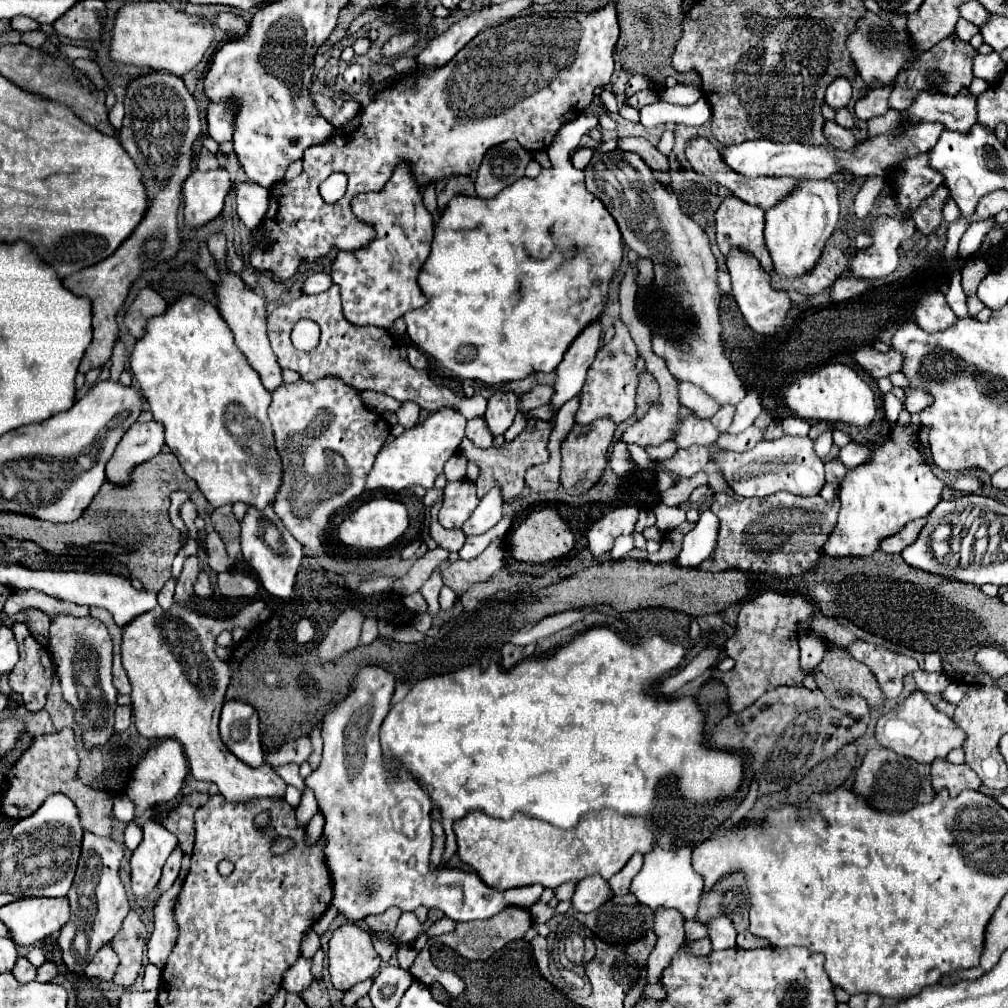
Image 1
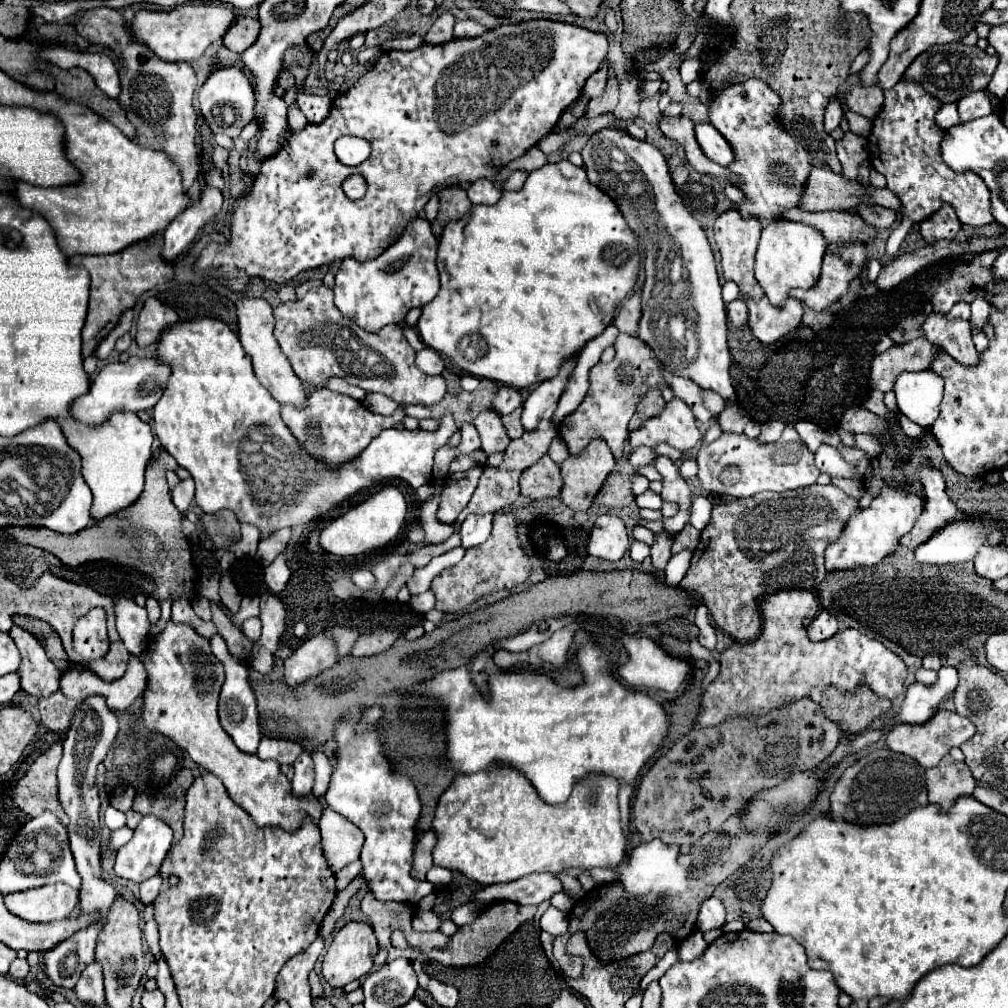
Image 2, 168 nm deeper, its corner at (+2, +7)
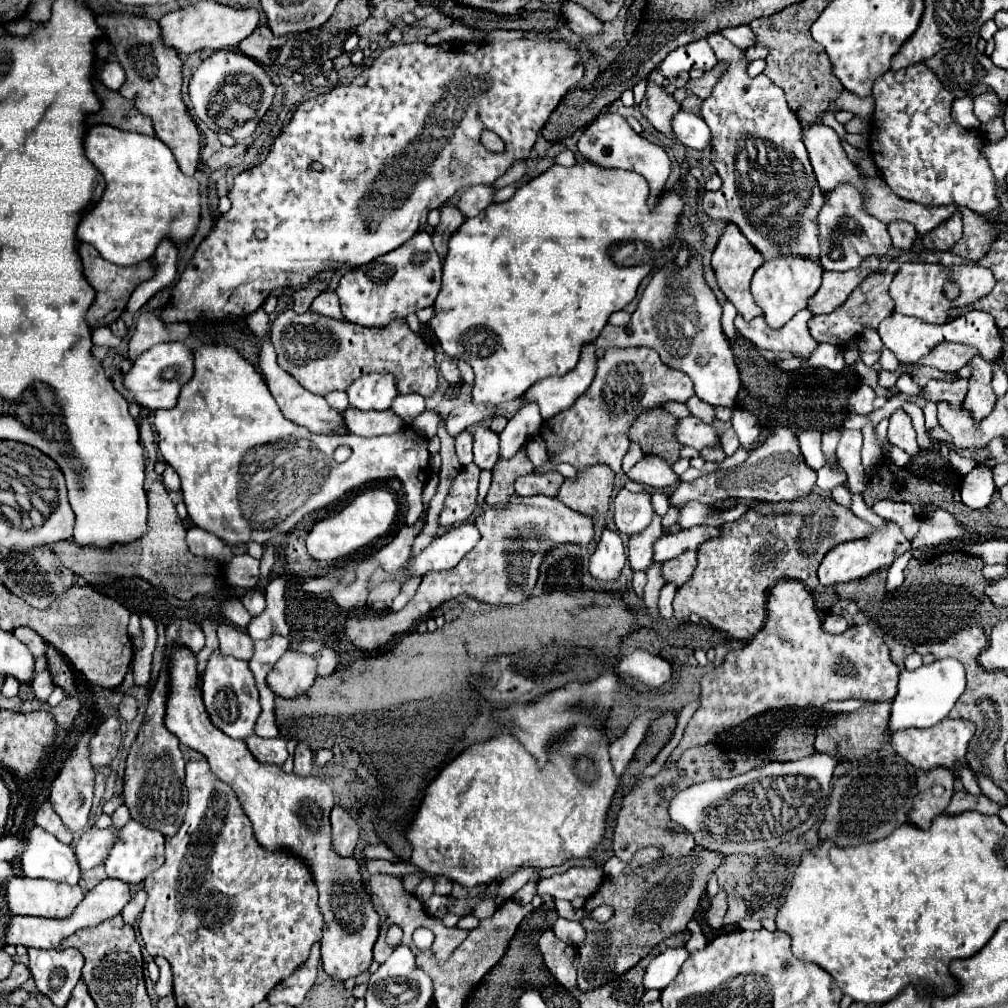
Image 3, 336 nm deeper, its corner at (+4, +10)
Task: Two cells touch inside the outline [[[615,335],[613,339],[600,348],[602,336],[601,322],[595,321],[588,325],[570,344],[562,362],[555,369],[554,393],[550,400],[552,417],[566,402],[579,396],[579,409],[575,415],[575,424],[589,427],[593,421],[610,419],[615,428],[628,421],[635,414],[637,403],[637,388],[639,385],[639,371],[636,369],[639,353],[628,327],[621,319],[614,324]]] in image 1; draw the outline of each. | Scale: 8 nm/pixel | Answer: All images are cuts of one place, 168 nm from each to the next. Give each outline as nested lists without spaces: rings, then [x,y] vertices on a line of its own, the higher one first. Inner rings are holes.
[[[621,319],[614,324],[615,335],[613,339],[597,351],[592,366],[588,369],[586,382],[579,394],[579,409],[575,415],[575,424],[589,427],[593,421],[610,419],[615,428],[628,421],[635,414],[637,403],[637,388],[639,385],[639,371],[636,369],[639,353],[628,327]]]
[[[600,320],[588,325],[570,344],[562,362],[555,369],[554,393],[549,404],[552,417],[556,416],[566,402],[582,392],[588,369],[592,366],[597,351],[601,349],[601,328]]]

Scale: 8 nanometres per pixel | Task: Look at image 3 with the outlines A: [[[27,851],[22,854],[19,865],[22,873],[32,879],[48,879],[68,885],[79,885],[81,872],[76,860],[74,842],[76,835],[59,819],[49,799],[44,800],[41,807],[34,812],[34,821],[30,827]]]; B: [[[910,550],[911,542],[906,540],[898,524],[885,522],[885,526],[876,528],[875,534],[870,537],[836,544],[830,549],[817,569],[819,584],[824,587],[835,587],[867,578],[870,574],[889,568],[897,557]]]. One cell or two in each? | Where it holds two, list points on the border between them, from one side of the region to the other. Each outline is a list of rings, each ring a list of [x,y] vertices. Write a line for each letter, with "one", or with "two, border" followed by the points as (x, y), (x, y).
A: two, border (33, 825), (37, 825), (53, 834), (62, 842), (73, 845)
B: one

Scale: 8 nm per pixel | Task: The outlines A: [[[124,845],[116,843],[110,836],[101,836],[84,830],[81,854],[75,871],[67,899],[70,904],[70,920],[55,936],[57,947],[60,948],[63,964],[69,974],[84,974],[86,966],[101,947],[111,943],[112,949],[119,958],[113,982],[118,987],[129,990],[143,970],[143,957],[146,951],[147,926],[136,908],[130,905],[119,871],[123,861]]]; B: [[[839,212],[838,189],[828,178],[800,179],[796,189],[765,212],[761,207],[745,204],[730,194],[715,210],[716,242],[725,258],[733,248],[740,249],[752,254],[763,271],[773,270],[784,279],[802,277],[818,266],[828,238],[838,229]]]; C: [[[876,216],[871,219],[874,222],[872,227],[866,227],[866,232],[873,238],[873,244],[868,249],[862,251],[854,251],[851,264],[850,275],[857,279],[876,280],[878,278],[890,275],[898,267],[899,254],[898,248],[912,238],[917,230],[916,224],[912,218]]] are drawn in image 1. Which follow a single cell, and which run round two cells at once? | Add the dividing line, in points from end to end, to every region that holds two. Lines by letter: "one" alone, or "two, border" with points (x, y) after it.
A: two, border (132, 907), (123, 918), (111, 942)
B: two, border (765, 212), (762, 232), (773, 269)
C: one

